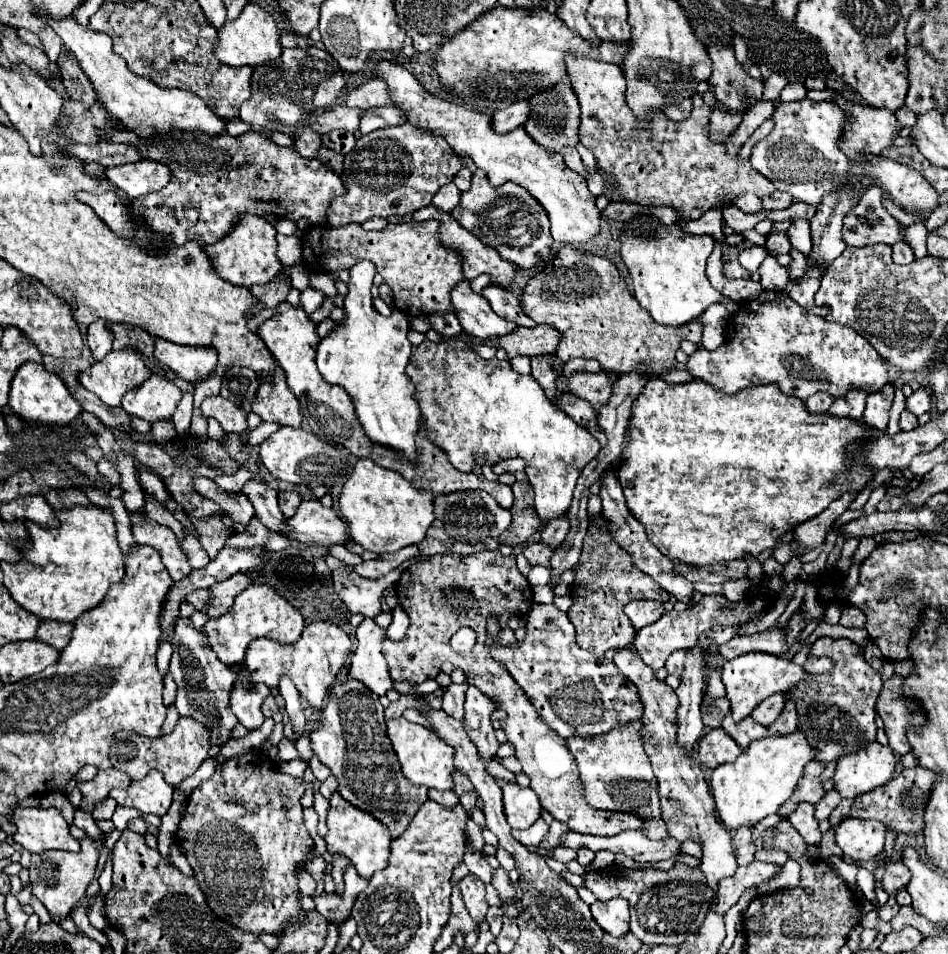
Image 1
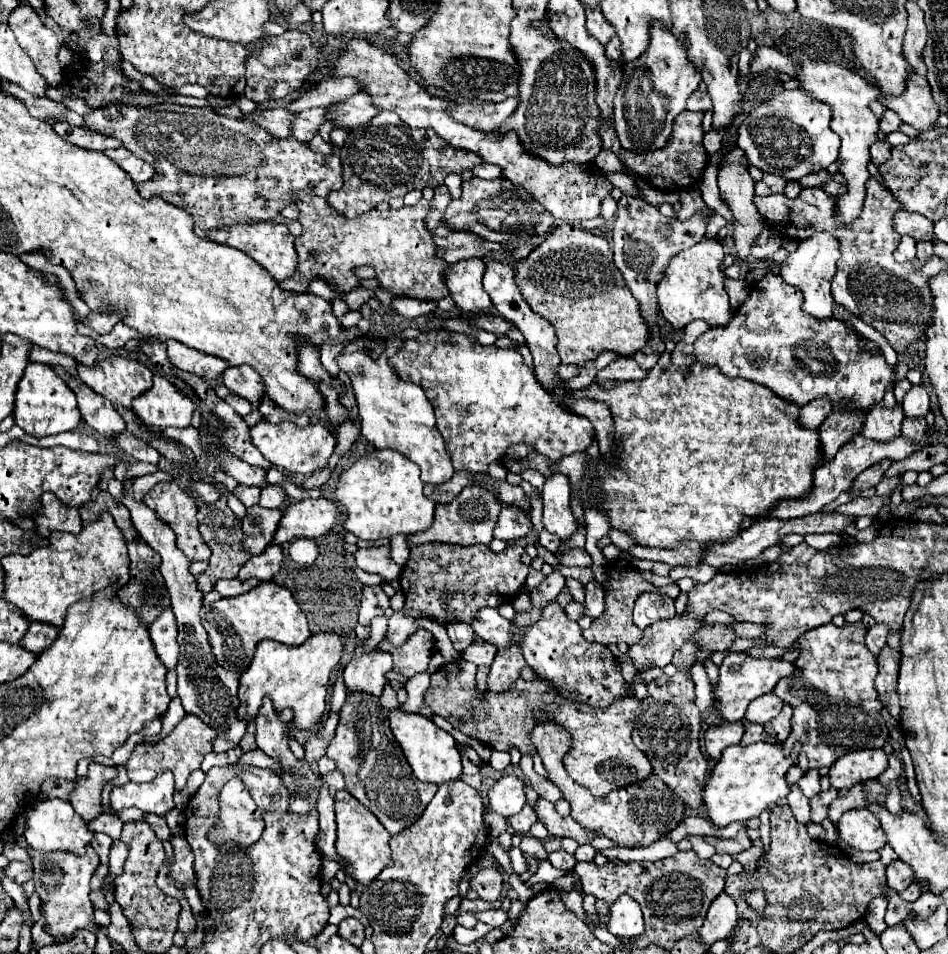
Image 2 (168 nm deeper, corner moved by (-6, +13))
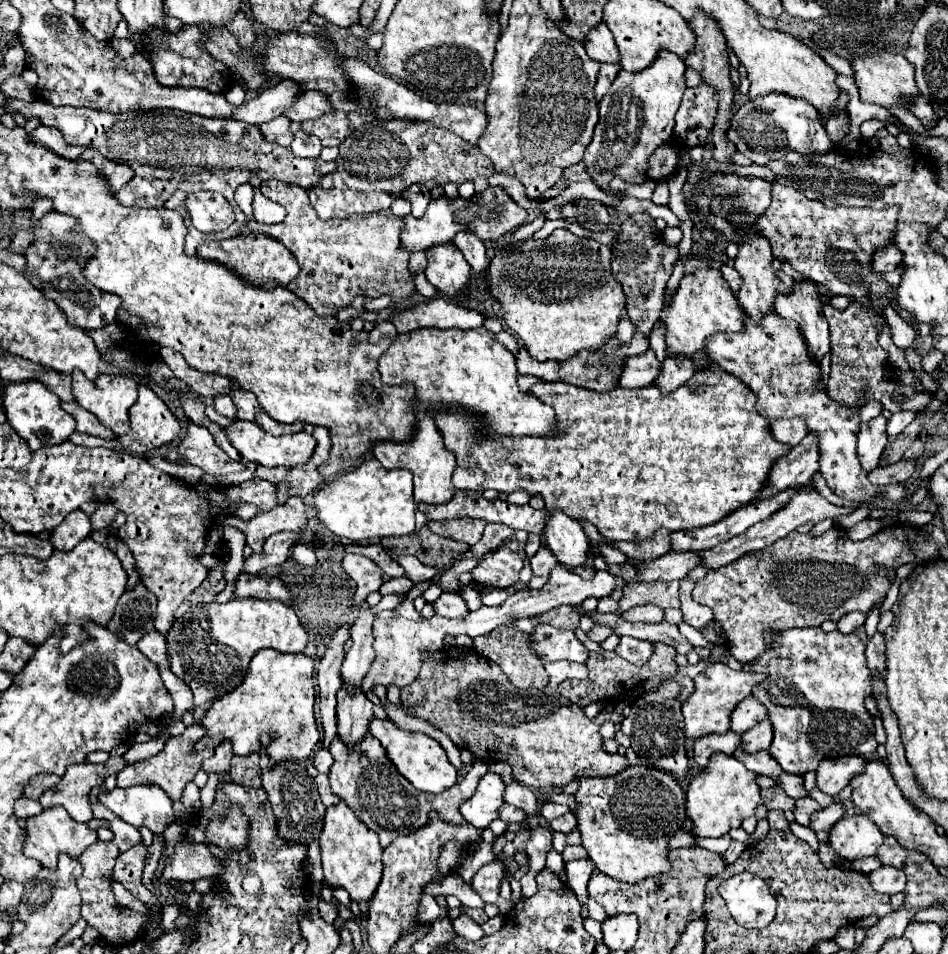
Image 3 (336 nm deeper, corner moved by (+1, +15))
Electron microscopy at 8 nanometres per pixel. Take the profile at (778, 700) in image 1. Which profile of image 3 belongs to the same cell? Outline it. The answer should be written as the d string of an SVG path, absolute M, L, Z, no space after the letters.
M748 696L748 700L742 700L736 706L736 710L732 712L730 730L736 734L744 734L746 730L750 730L758 722L762 722L766 718L766 714L768 714L766 708L754 696Z

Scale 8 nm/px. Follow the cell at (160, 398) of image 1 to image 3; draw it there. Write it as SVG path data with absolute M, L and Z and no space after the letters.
M140 386L138 388L138 400L130 408L130 432L126 432L124 436L118 436L114 440L104 440L104 438L98 438L98 436L74 432L74 436L70 436L70 442L86 446L86 448L104 446L104 448L110 448L110 450L126 450L130 454L142 456L142 454L146 454L146 452L150 452L154 448L170 444L178 434L180 434L180 422L178 422L178 418L168 410L168 406L148 386Z

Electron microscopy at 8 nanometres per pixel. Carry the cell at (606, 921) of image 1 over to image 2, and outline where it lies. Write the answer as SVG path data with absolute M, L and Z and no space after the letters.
M621 894L611 904L607 928L615 936L639 936L643 932L643 914L639 910L639 904L631 896Z

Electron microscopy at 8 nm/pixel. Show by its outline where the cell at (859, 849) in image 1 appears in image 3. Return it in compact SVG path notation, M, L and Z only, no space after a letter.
M852 816L834 824L828 842L844 862L854 862L864 856L874 856L884 836L868 816Z

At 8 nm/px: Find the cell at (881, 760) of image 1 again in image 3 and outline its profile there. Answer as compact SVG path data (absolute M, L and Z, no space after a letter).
M840 756L840 758L826 758L816 768L816 786L828 794L838 796L842 788L854 778L854 774L862 772L866 768L866 760L862 756Z

